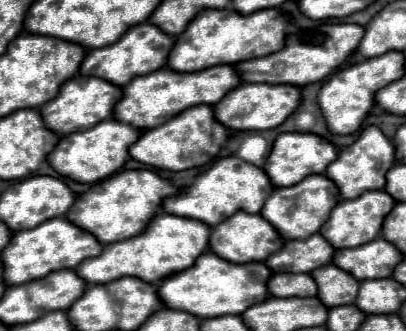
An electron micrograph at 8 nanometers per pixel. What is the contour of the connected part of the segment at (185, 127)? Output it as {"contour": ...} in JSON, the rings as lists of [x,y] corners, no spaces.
{"contour":[[[200,104],[200,106],[184,110],[182,114],[174,116],[162,126],[144,130],[142,136],[130,146],[130,154],[134,160],[142,164],[178,172],[178,170],[188,170],[194,166],[208,164],[220,152],[228,136],[230,136],[228,128],[222,128],[222,124],[214,120],[214,112],[210,112],[210,106]]]}

